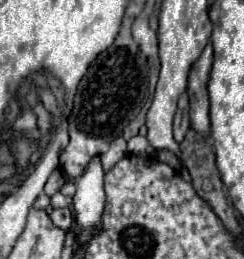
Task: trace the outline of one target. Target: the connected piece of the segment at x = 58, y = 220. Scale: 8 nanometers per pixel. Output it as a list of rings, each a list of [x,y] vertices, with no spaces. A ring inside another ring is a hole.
[[[55,208],[51,212],[51,220],[55,226],[63,228],[63,230],[71,230],[73,228],[73,214],[69,208]]]

